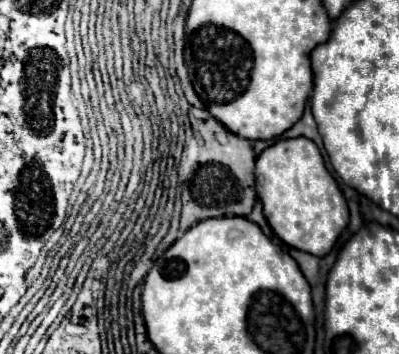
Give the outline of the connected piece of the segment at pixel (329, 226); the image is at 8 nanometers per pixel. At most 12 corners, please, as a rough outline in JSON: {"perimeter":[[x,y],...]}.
{"perimeter":[[313,140],[257,156],[255,190],[273,232],[331,252],[349,208]]}

